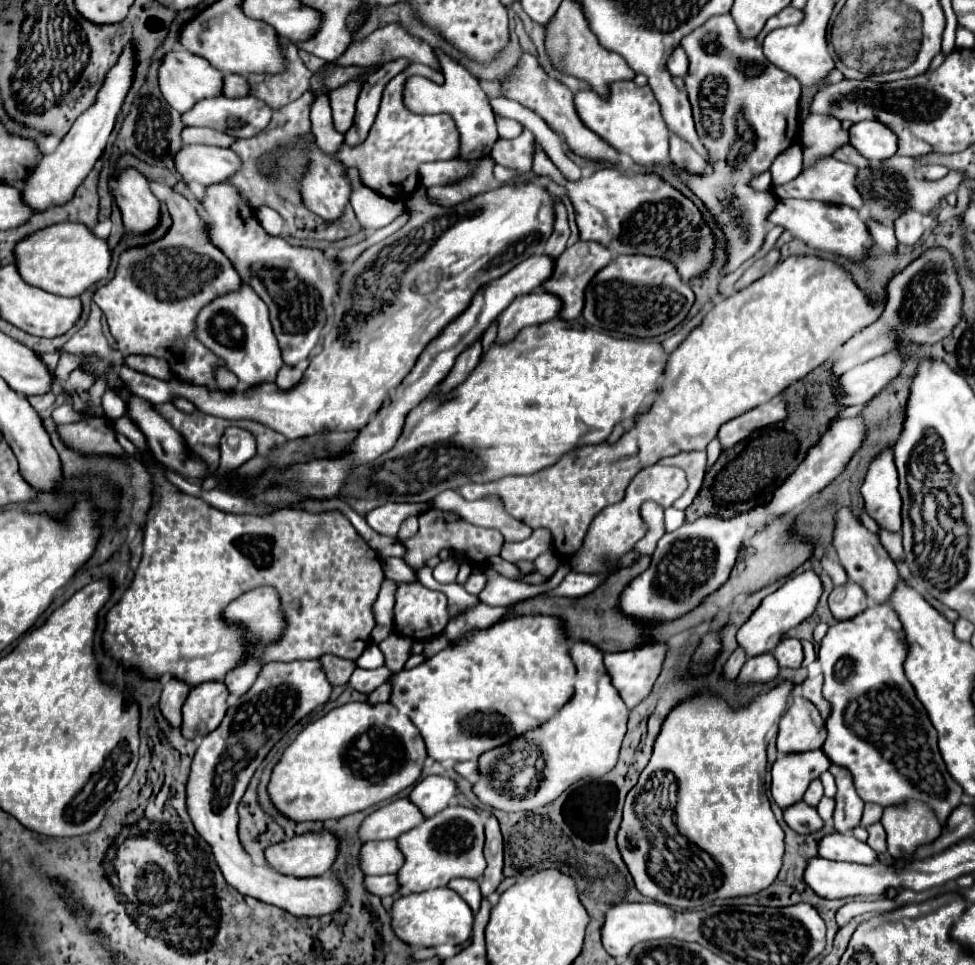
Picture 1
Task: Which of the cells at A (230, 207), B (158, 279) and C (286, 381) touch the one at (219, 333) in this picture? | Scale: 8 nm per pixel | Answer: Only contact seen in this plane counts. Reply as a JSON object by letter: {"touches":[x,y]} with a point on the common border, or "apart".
{"A":{"touches":[269,318]},"B":{"touches":[195,326]},"C":{"touches":[278,373]}}

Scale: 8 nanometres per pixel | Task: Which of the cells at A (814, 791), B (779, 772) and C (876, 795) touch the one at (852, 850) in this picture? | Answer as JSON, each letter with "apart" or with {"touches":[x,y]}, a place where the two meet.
{"A":"apart","B":"apart","C":"apart"}

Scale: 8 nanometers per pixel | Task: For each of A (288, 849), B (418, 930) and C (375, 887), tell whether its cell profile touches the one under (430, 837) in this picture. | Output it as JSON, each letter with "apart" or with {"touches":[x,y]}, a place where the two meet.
{"A":"apart","B":{"touches":[424,890]},"C":{"touches":[398,882]}}

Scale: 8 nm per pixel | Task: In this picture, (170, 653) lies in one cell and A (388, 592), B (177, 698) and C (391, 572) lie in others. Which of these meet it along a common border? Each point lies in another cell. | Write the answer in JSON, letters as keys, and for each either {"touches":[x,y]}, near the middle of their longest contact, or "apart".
{"A":{"touches":[374,602]},"B":{"touches":[177,679]},"C":{"touches":[382,569]}}

